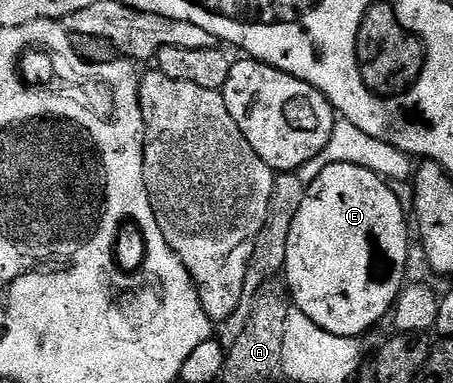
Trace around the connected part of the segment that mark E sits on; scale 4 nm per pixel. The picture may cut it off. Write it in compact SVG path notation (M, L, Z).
M349 162L330 164L326 168L322 168L322 172L318 177L307 183L302 208L298 208L298 212L292 221L292 227L286 232L288 243L282 247L284 256L282 274L286 279L291 301L294 303L295 309L302 311L306 316L310 316L310 320L314 320L314 324L318 324L318 328L326 328L326 332L334 332L334 336L346 336L347 338L364 336L364 333L371 326L378 325L387 314L389 317L390 311L396 305L396 299L404 291L406 285L404 277L408 274L408 222L410 226L410 218L409 215L408 218L404 215L404 206L400 203L399 196L388 186L391 185L385 179L379 178L375 170L367 170Z

